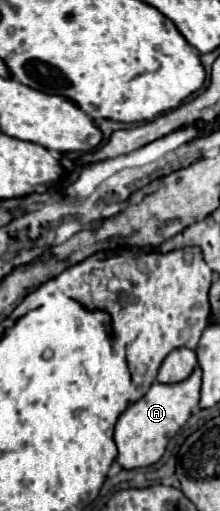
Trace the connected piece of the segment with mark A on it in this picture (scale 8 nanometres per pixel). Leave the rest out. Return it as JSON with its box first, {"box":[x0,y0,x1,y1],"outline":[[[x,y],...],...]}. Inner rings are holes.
{"box":[115,367,201,469],"outline":[[[195,367],[195,371],[179,383],[153,383],[151,389],[133,405],[127,407],[127,411],[119,417],[115,425],[115,443],[119,449],[117,461],[125,469],[137,469],[153,465],[161,459],[169,437],[173,437],[189,419],[191,411],[199,405],[201,393],[201,369]]]}

